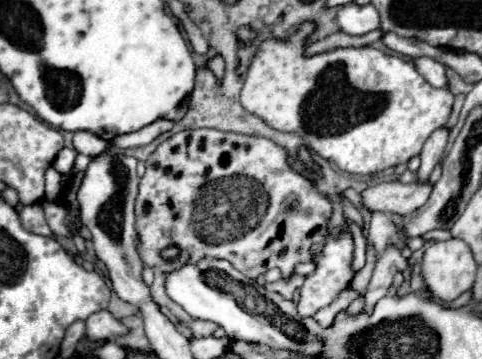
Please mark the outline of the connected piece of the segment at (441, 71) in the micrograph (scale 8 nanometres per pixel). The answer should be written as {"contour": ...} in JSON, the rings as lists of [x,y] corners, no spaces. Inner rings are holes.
{"contour":[[[423,56],[423,58],[417,58],[417,60],[415,60],[415,66],[417,66],[417,70],[421,72],[421,76],[423,76],[431,86],[435,86],[435,88],[445,88],[445,86],[449,84],[449,82],[447,82],[447,74],[445,74],[445,66],[439,64],[437,60]]]}

